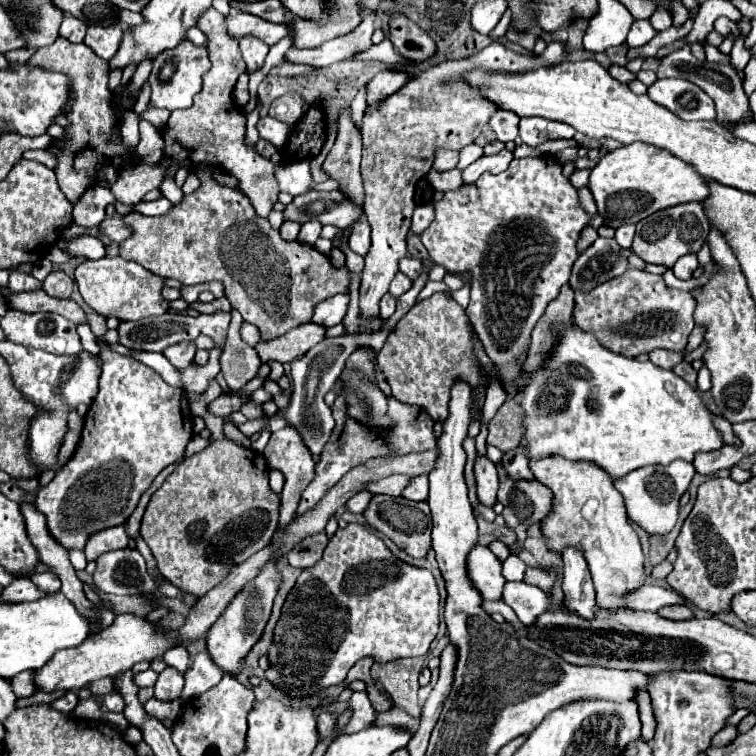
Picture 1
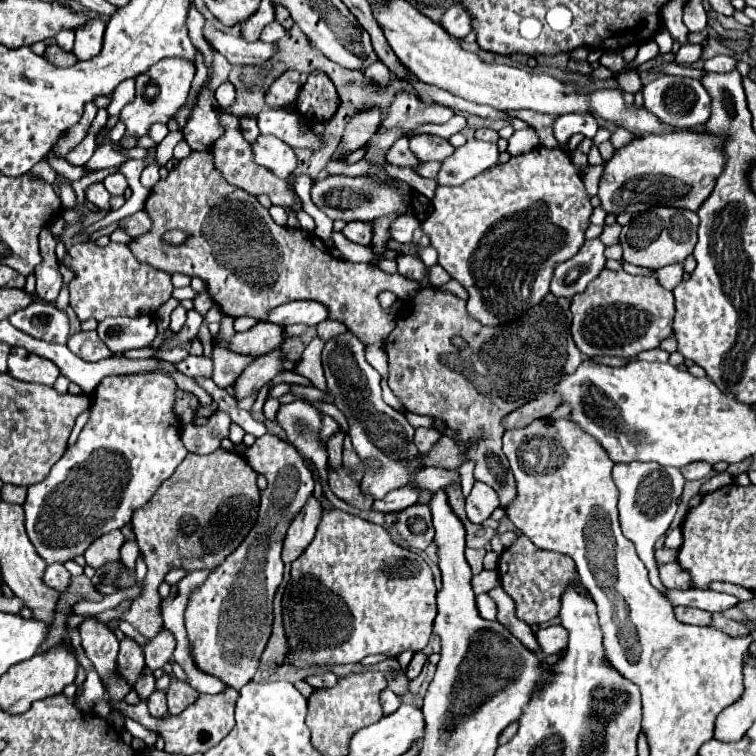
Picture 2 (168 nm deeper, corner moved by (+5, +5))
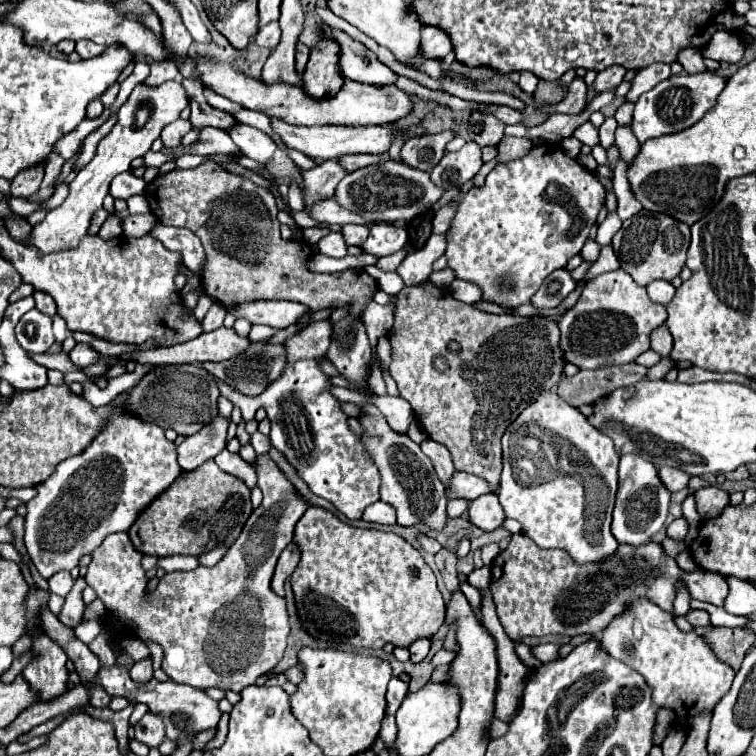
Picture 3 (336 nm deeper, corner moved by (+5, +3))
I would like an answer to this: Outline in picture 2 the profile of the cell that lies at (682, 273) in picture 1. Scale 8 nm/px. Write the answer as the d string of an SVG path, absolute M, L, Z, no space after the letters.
M667 265L667 267L661 267L655 271L655 277L659 281L659 285L663 289L675 289L677 283L683 279L683 267L681 265Z

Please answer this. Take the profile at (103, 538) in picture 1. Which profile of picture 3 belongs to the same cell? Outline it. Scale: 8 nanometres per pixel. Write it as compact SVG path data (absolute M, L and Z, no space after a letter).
M269 453L257 455L253 469L257 473L257 485L263 491L263 503L251 513L239 539L229 547L225 557L215 567L199 565L197 569L187 573L167 573L159 581L155 593L147 595L147 579L145 571L141 569L141 553L133 549L133 543L127 533L113 533L113 537L105 537L105 541L91 553L91 563L85 581L105 603L107 611L111 613L109 619L119 629L133 623L137 627L137 637L145 643L157 641L165 651L161 669L177 683L187 683L197 689L219 687L223 691L231 689L235 693L241 693L243 687L255 683L261 675L269 673L283 659L289 635L287 609L285 599L273 593L271 579L277 559L287 547L287 543L293 539L295 525L309 507L309 501L295 489L295 485L285 477L285 473L277 467Z

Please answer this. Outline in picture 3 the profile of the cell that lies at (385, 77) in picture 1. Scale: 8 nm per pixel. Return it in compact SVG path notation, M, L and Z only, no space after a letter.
M337 159L323 161L321 165L305 171L303 173L305 207L319 199L333 197L333 191L339 185L339 181L343 179L343 175L347 175L347 169L341 169L341 165L337 165Z

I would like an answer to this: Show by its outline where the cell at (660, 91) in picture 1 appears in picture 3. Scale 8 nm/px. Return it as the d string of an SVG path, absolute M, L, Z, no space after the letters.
M709 71L697 73L697 75L691 75L691 73L671 75L669 79L661 81L659 85L655 85L651 91L643 93L637 99L633 123L631 123L635 137L639 139L639 143L645 143L651 137L677 133L695 125L709 109L713 109L723 87L725 87L725 81L719 75L713 75Z

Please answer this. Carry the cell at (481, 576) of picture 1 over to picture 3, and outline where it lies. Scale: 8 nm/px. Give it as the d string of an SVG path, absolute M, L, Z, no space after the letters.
M547 643L547 645L535 645L531 647L531 653L535 659L547 663L547 661L555 661L557 659L557 651L559 651L559 645L555 643Z

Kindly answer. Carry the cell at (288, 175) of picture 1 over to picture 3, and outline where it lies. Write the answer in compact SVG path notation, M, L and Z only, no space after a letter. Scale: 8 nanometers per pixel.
M235 125L229 131L235 145L241 149L241 153L261 165L269 163L273 159L273 153L277 151L277 143L267 137L267 133L251 127L251 125Z

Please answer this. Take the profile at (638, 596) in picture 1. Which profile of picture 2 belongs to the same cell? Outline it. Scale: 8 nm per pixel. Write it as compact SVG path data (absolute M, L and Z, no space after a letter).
M687 589L687 591L667 591L667 599L673 605L687 605L687 607L699 607L709 613L731 609L739 603L733 595L727 593L715 593L709 589Z

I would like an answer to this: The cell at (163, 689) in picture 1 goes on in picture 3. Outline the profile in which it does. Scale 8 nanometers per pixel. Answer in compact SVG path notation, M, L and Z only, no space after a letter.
M149 711L135 725L135 739L149 745L149 747L159 747L163 737L165 737L165 723L163 723L161 715L155 715Z

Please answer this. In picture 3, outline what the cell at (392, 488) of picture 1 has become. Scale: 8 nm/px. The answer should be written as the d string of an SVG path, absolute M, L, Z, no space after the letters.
M455 471L453 477L449 479L449 485L445 487L445 493L447 493L447 499L459 499L459 497L463 497L467 501L473 501L479 495L491 493L491 489L489 489L489 485L481 477Z

